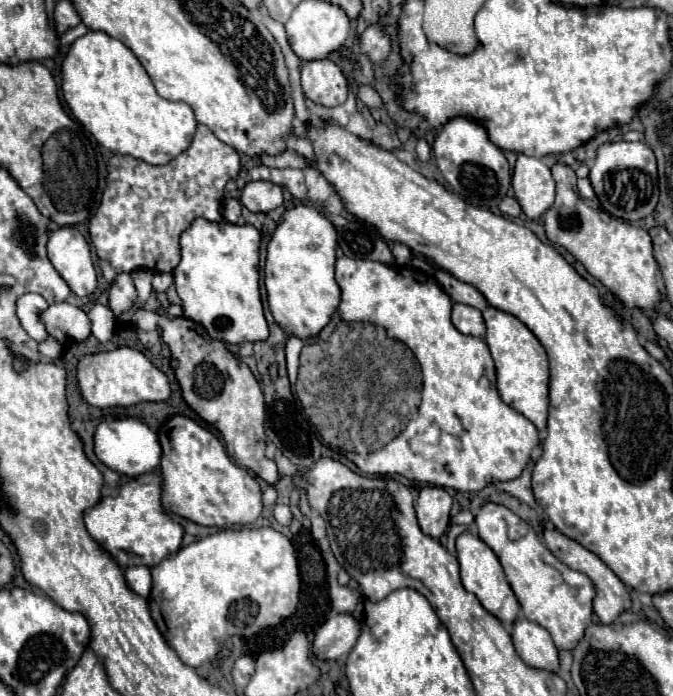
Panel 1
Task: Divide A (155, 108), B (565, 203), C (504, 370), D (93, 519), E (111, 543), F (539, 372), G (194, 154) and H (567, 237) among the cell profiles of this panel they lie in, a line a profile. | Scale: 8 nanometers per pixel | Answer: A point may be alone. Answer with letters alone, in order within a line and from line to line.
A
B H
C F
D E
G

